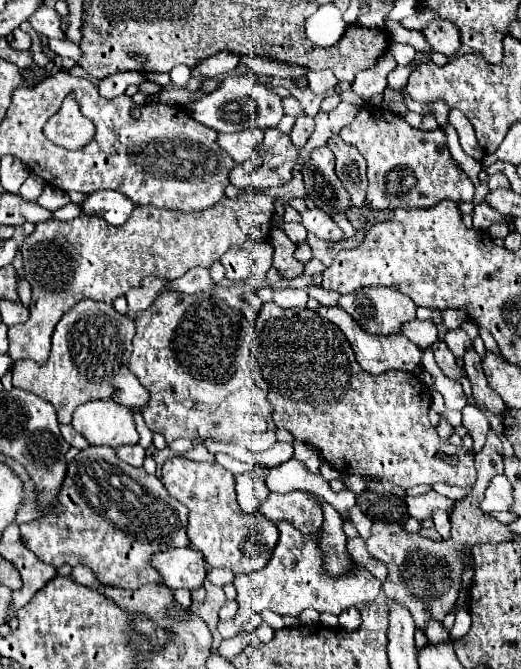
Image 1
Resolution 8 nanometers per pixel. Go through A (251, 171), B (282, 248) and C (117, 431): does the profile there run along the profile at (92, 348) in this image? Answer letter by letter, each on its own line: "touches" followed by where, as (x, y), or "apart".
A: apart
B: apart
C: touches (99, 398)

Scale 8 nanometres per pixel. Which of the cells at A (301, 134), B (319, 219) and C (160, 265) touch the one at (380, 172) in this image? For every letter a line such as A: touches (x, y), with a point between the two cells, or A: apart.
A: apart
B: apart
C: touches (350, 120)

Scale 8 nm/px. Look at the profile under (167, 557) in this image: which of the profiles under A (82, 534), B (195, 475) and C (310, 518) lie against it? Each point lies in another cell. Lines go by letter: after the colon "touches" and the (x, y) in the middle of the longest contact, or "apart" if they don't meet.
A: touches (161, 551)
B: touches (201, 554)
C: apart

